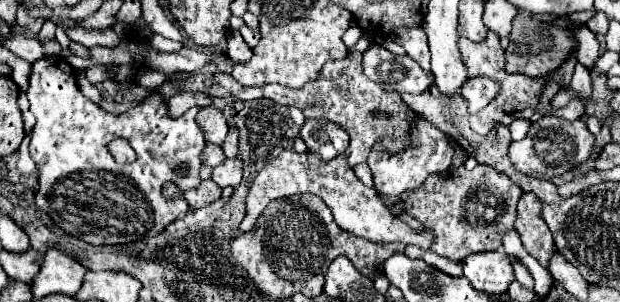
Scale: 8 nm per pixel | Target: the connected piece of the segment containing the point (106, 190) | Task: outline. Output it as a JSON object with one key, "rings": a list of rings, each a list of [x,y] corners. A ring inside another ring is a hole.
{"rings":[[[43,57],[39,61],[33,63],[31,67],[31,77],[29,77],[29,89],[27,89],[27,97],[29,97],[29,103],[31,103],[31,113],[37,117],[37,123],[31,131],[31,141],[29,141],[29,151],[31,151],[31,157],[39,169],[39,191],[35,193],[35,205],[39,209],[43,209],[63,231],[67,231],[69,235],[85,241],[85,243],[91,243],[91,245],[119,245],[119,243],[129,243],[129,241],[137,241],[137,239],[143,239],[143,237],[155,237],[159,235],[171,221],[175,221],[181,213],[185,213],[189,209],[187,201],[183,197],[165,197],[163,195],[163,185],[165,183],[175,183],[179,187],[181,193],[185,193],[187,189],[193,189],[201,183],[201,177],[199,177],[199,169],[201,169],[201,153],[205,149],[205,139],[203,139],[203,129],[197,125],[197,113],[199,113],[199,107],[193,107],[189,109],[187,113],[183,113],[179,119],[171,119],[167,115],[167,103],[165,99],[159,95],[159,93],[149,93],[145,95],[145,99],[133,107],[131,111],[125,111],[121,115],[111,115],[107,111],[103,111],[99,105],[95,105],[93,101],[89,101],[87,97],[83,97],[83,93],[79,91],[77,83],[75,83],[75,73],[71,69],[71,65],[61,59],[61,57]],[[115,137],[121,137],[121,139],[127,139],[129,145],[133,147],[135,155],[137,155],[137,161],[133,163],[127,163],[127,165],[117,165],[117,161],[113,159],[113,155],[109,153],[107,145],[115,139]],[[179,163],[189,163],[189,173],[185,177],[177,177],[173,171],[177,169]]]}

